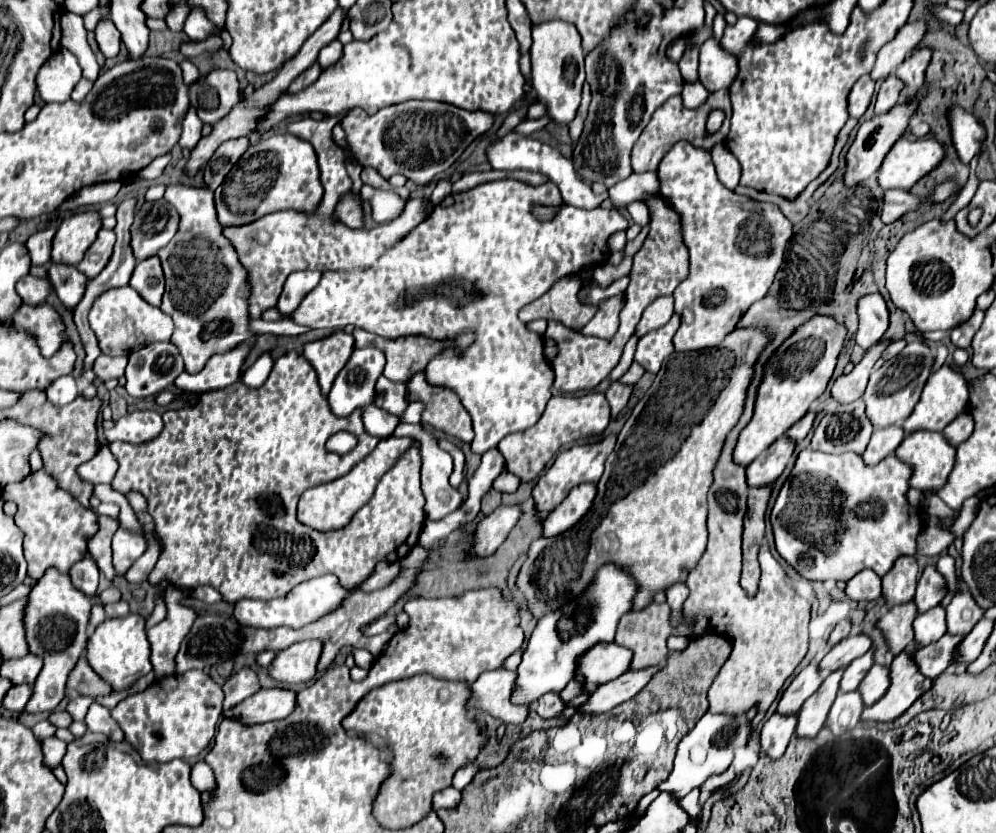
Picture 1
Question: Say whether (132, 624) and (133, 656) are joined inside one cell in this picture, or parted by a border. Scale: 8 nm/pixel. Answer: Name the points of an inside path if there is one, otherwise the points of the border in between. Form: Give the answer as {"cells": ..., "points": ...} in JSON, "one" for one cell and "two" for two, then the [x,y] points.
{"cells":"one","points":[[124,630],[134,654]]}

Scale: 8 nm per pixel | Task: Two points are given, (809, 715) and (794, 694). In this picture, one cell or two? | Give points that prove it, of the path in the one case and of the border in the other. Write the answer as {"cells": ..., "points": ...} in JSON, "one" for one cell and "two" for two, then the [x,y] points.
{"cells":"two","points":[[796,715],[798,710],[801,710],[803,703],[821,687],[829,673]]}

